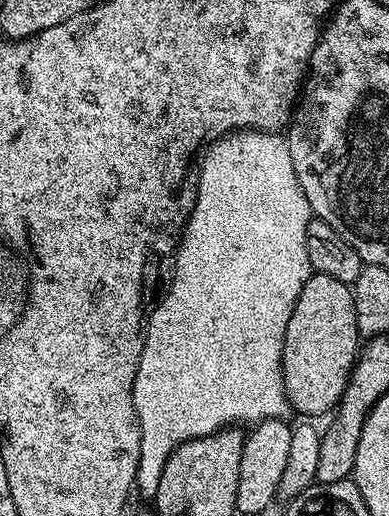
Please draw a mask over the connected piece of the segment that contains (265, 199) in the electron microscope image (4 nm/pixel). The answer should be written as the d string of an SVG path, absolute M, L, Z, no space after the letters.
M239 130L229 133L229 140L230 144L226 144L227 142L223 139L213 141L213 147L205 149L207 156L201 157L202 169L199 172L197 169L196 172L196 191L190 216L186 220L186 227L180 233L180 250L175 251L172 257L174 281L171 282L170 289L166 293L165 291L161 293L162 301L160 301L160 296L157 303L149 309L148 319L144 324L142 357L140 366L136 370L134 383L134 409L140 426L140 462L136 488L139 493L142 491L146 498L152 498L156 494L156 486L160 486L160 474L164 470L164 462L168 462L170 455L181 444L189 440L202 439L227 426L253 426L259 424L261 420L276 420L285 417L287 415L285 412L288 412L286 391L282 388L284 334L288 330L288 318L294 309L294 298L300 294L300 290L304 290L312 274L306 249L306 231L310 225L312 213L308 206L308 198L304 198L304 190L296 178L290 147L286 145L281 135L273 132Z

